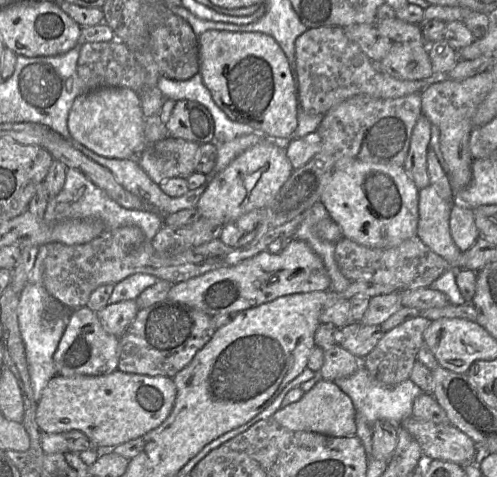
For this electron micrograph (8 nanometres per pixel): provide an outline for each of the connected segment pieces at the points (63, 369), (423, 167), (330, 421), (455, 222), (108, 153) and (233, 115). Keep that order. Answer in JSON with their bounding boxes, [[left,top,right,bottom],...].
[[53,306,119,377],[403,114,431,190],[273,380,356,437],[449,203,480,252],[68,87,146,159],[199,30,298,138]]

